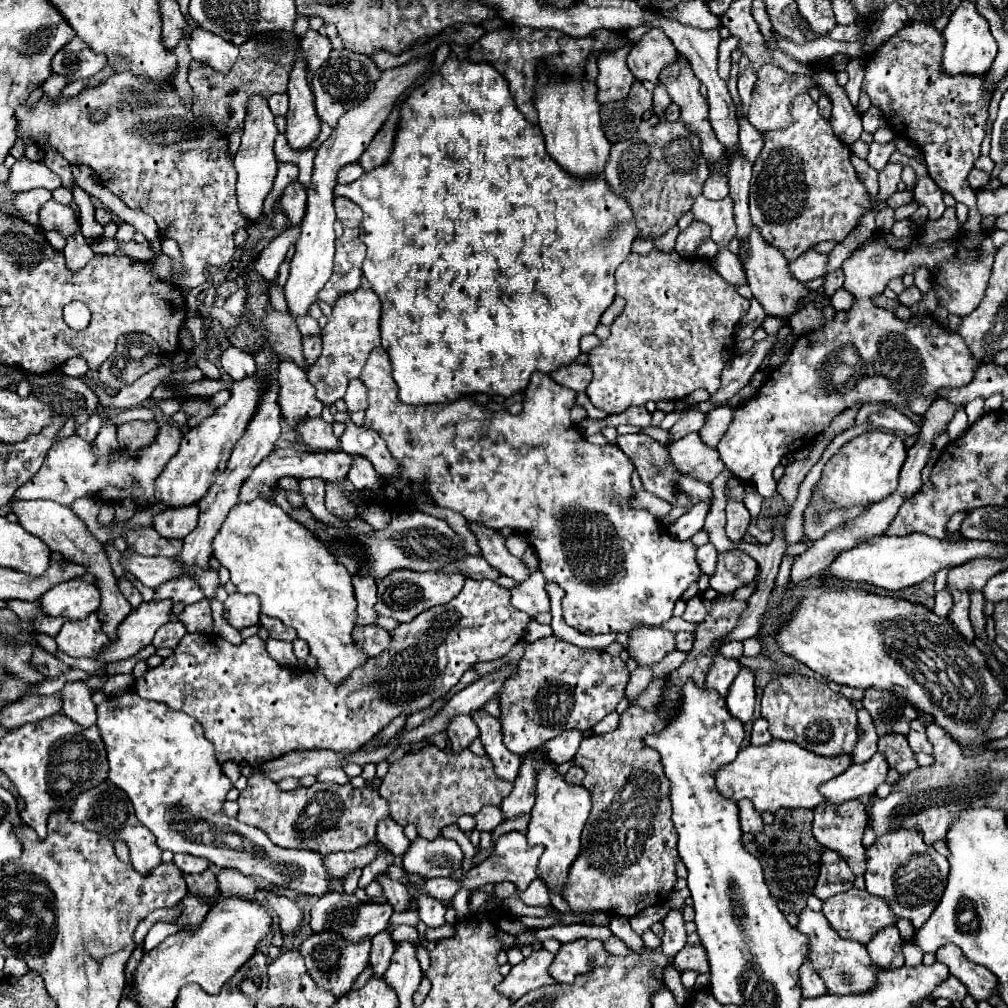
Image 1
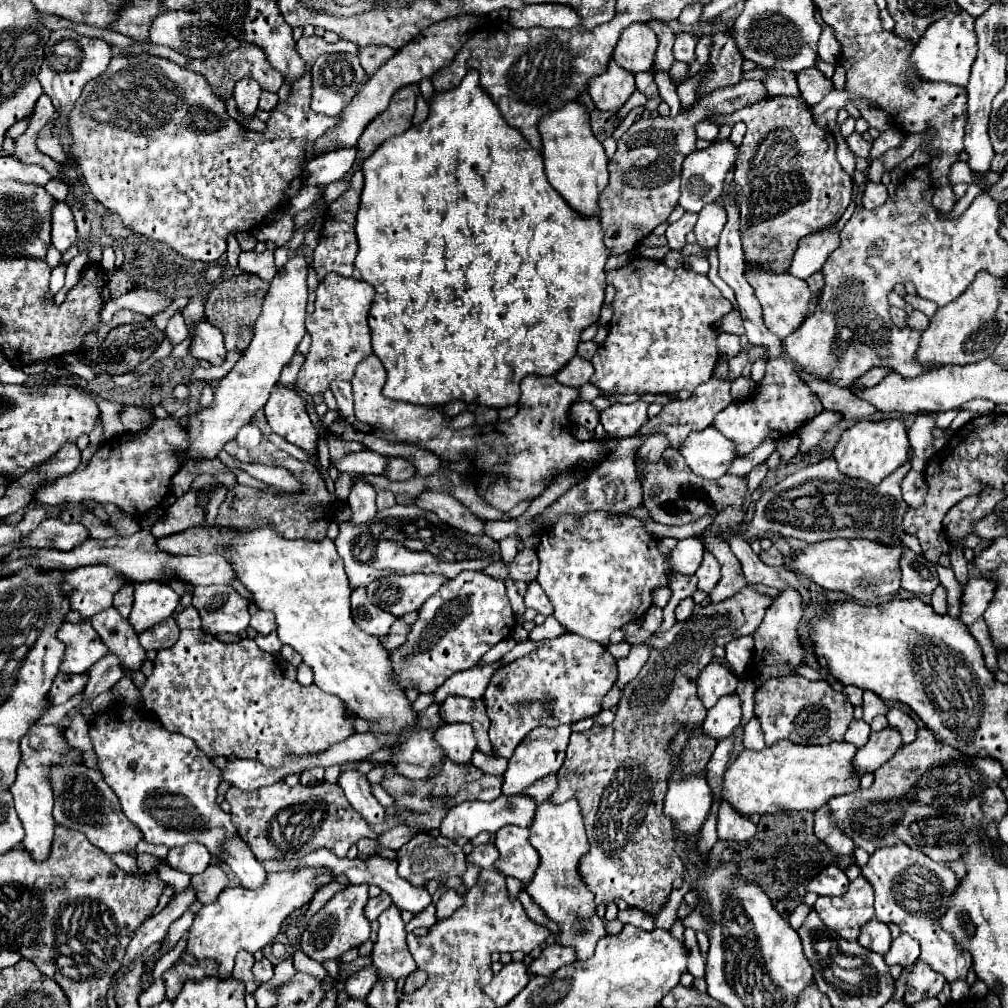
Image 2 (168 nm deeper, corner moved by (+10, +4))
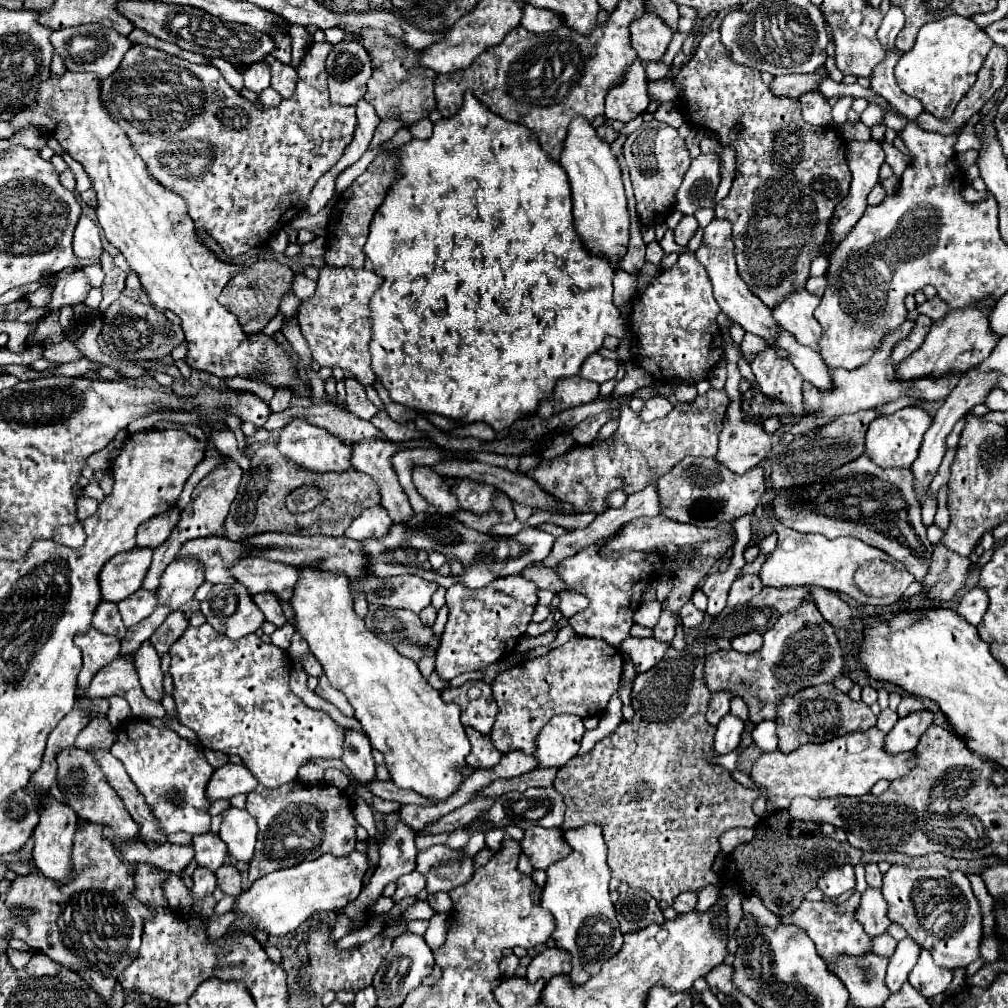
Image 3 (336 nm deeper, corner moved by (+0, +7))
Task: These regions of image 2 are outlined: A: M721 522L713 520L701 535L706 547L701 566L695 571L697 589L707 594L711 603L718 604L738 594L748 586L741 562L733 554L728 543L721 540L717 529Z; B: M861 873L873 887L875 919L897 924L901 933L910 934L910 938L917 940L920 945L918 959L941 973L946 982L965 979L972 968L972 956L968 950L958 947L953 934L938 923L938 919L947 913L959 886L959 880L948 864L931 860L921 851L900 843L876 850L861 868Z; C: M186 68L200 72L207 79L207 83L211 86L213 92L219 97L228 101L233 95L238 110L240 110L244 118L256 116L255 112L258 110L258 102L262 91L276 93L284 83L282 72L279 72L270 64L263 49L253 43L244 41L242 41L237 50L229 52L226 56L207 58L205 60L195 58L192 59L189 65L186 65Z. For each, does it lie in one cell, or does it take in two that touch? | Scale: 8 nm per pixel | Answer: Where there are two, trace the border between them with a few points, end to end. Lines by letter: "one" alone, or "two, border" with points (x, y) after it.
A: two, border (707, 549), (719, 563), (721, 575), (720, 580), (712, 588), (709, 595)
B: one
C: two, border (262, 90), (251, 77), (243, 77), (234, 84), (232, 94)

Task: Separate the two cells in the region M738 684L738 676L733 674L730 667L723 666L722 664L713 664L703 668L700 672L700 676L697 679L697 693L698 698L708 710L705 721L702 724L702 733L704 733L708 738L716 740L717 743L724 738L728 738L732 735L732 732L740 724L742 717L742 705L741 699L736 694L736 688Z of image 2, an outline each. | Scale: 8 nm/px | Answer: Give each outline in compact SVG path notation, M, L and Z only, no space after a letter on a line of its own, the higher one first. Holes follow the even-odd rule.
M709 663L697 679L698 698L709 711L721 697L736 693L737 684L738 676L733 674L730 667Z
M736 693L720 698L717 705L710 708L702 724L702 733L717 743L732 735L742 717L741 699Z

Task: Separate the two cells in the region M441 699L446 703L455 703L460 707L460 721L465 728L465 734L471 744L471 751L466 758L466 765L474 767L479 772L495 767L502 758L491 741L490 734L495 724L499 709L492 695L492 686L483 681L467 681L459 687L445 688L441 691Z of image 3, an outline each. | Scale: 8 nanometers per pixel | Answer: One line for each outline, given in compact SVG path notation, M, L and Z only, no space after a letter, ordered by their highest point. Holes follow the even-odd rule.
M467 681L459 687L445 688L441 699L460 707L460 721L463 726L490 736L499 709L492 695L492 686L483 681Z
M473 727L465 728L465 734L471 744L471 751L466 758L466 765L474 767L479 772L495 767L502 758L502 753L493 745L490 736L483 735Z

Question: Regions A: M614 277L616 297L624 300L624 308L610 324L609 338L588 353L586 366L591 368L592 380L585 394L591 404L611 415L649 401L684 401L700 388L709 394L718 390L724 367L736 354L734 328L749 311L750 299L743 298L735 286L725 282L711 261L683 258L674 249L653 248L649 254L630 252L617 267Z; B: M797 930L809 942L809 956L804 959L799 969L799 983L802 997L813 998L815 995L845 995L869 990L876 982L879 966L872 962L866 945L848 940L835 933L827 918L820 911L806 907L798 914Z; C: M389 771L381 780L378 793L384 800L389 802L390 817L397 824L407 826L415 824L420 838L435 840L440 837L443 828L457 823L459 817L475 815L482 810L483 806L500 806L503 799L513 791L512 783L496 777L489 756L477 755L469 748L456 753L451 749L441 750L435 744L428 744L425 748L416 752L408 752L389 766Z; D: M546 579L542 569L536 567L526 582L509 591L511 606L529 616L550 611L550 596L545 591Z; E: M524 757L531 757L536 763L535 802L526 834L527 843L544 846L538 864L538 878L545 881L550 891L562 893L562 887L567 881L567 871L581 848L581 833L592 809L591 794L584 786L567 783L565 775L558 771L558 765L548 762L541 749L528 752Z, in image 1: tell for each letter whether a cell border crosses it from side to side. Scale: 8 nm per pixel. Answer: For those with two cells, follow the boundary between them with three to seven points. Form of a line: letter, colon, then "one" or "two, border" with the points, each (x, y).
A: one
B: two, border (808, 956), (818, 975), (828, 993)
C: one
D: one
E: one

